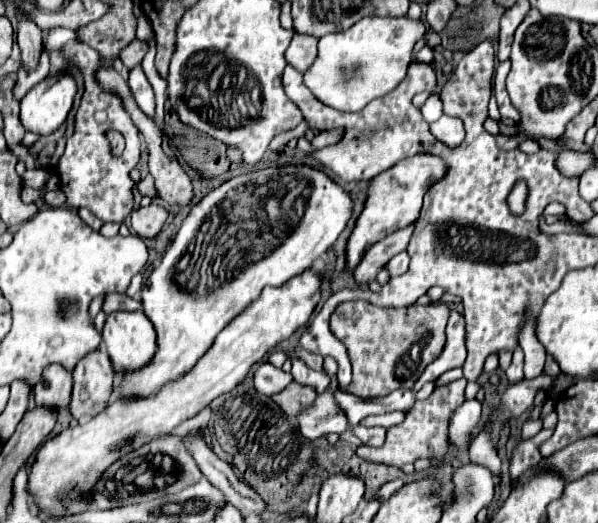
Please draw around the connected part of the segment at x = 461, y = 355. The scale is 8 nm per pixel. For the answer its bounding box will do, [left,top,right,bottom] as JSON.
[413,310,467,392]

